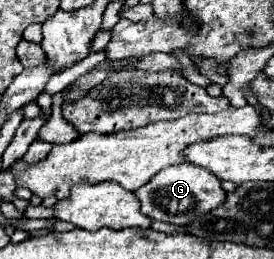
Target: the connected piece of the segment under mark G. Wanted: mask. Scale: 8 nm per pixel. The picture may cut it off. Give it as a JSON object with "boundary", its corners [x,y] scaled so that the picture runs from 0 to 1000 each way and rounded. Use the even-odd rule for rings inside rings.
{"boundary":[[[701,629],[591,653],[591,668],[577,668],[555,699],[504,722],[489,737],[489,753],[504,761],[511,815],[533,838],[599,853],[599,861],[628,861],[628,869],[679,869],[679,853],[693,853],[693,838],[759,822],[766,807],[788,807],[796,792],[810,792],[810,776],[825,768],[825,745],[803,722],[803,691],[781,683],[759,653],[701,637]]]}

